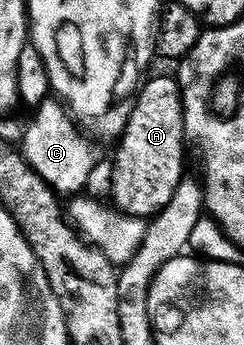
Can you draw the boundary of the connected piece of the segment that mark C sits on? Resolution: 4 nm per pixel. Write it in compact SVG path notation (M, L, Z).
M46 97L37 104L34 119L43 123L42 128L28 126L18 149L27 165L57 194L74 195L87 188L85 185L94 167L94 155L87 139L80 137L73 123L75 120L67 113L65 106L61 105L52 100L52 97Z

